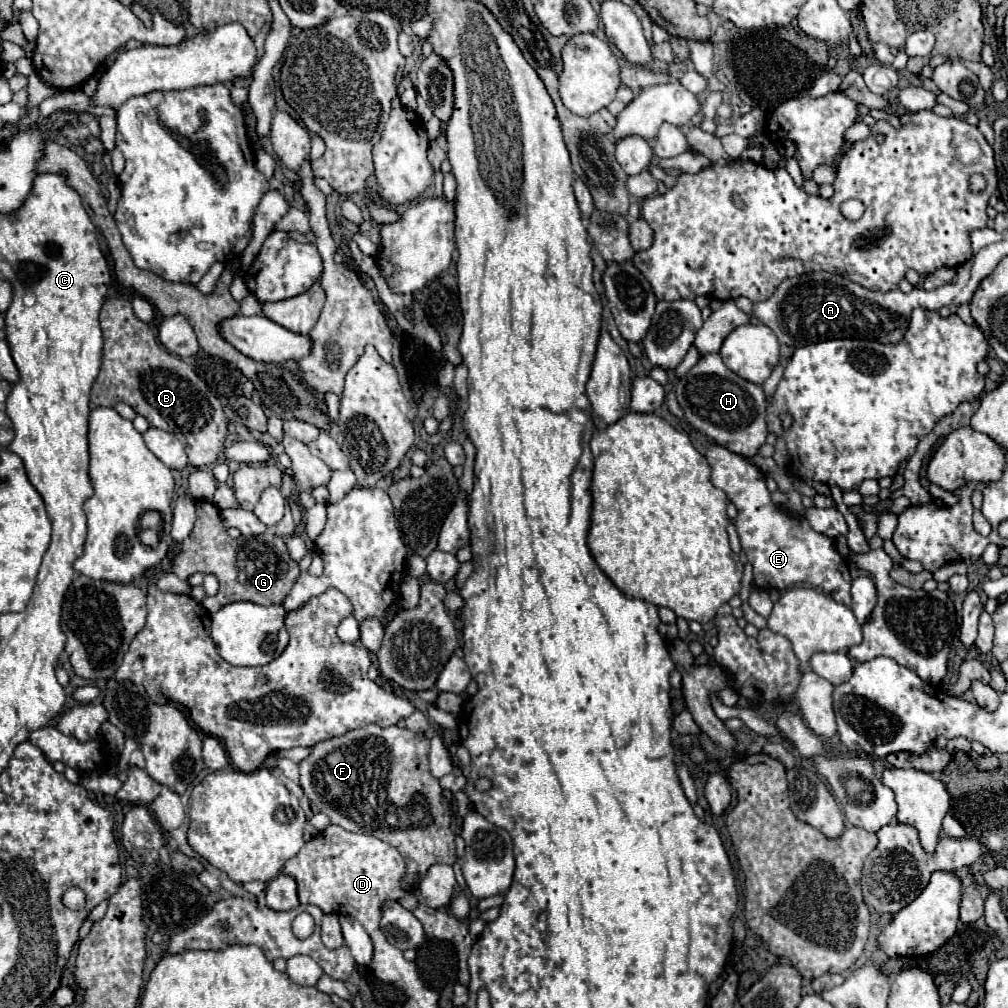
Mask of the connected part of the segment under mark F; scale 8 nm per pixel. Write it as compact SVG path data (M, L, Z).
M365 725L347 731L341 737L321 741L311 749L311 755L299 763L299 785L311 803L331 819L331 823L353 833L379 837L381 841L399 849L407 865L407 883L411 883L417 873L425 875L433 863L453 865L457 859L455 835L449 827L451 809L443 797L439 781L429 771L429 739L423 733L415 735L395 725Z

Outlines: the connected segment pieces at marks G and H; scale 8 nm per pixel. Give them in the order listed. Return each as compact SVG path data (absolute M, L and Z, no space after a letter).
M197 499L195 509L197 509L195 527L191 535L181 543L181 551L173 559L171 573L175 573L179 579L187 579L189 575L199 571L211 573L219 579L219 593L215 597L207 597L201 601L201 605L209 613L235 601L251 601L259 605L283 603L295 579L299 577L299 565L289 557L285 539L267 533L255 537L241 535L239 539L231 539L227 535L227 529L219 515L219 507L215 503Z
M719 353L703 355L699 363L679 379L675 395L681 409L685 411L685 419L717 445L743 457L753 457L765 443L767 409L763 389L729 371Z

